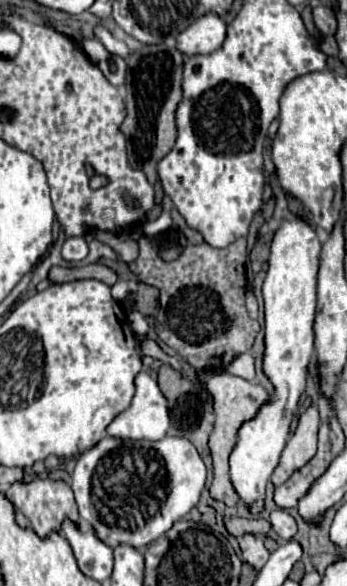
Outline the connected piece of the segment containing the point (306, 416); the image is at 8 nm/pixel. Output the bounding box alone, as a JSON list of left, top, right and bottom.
[272,406,320,484]

